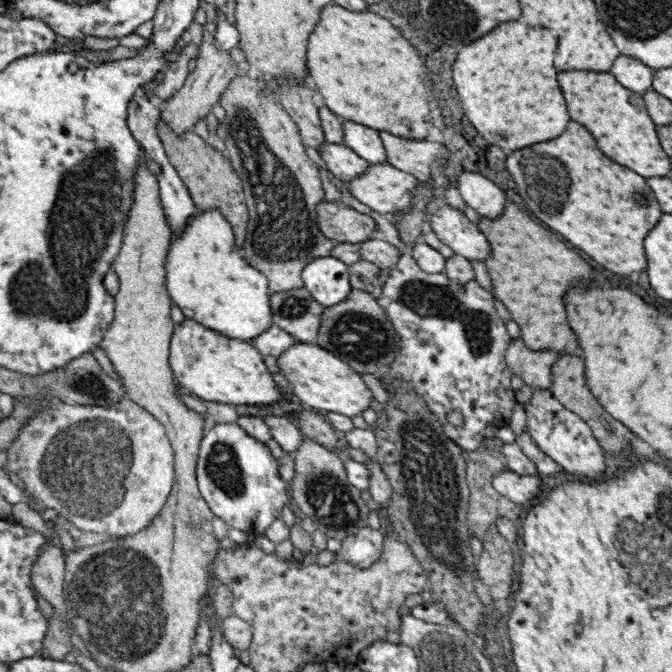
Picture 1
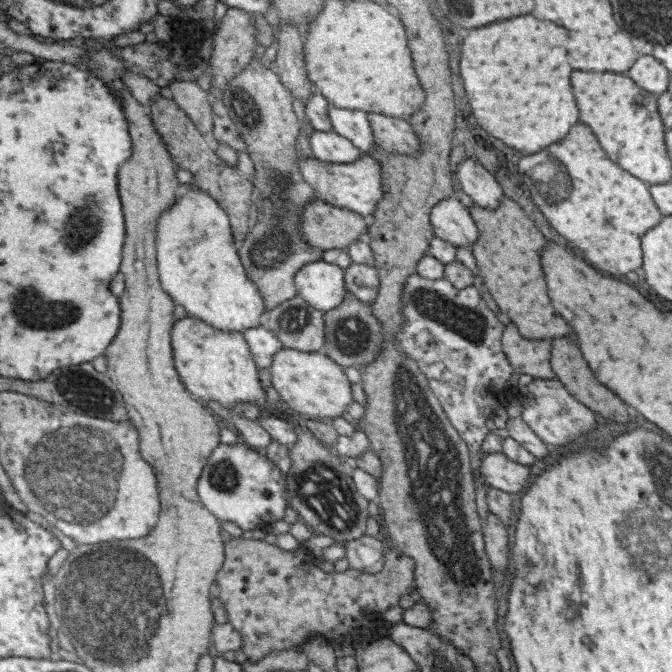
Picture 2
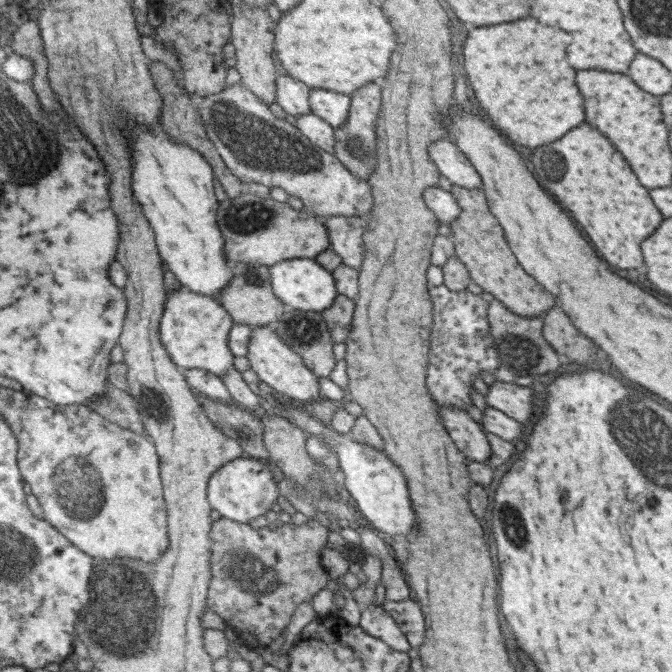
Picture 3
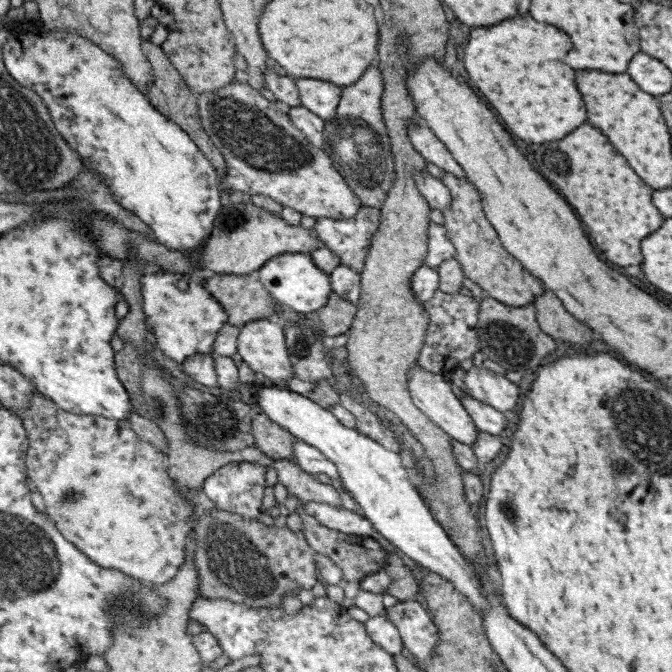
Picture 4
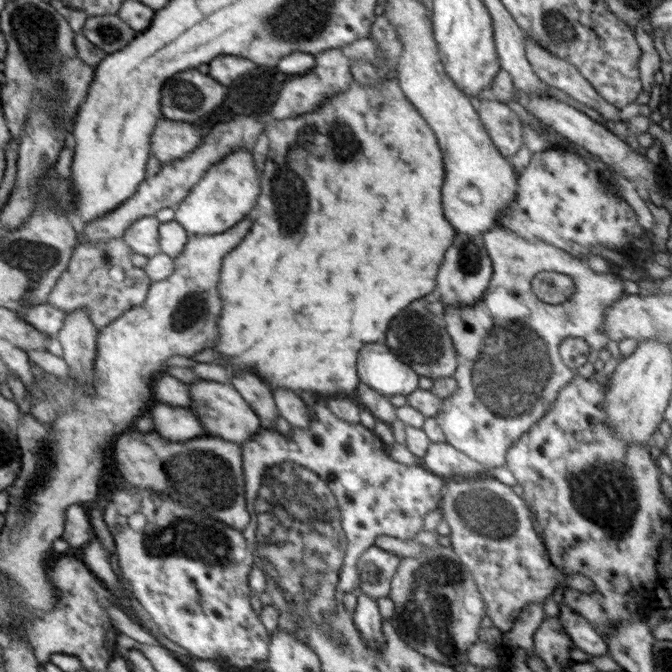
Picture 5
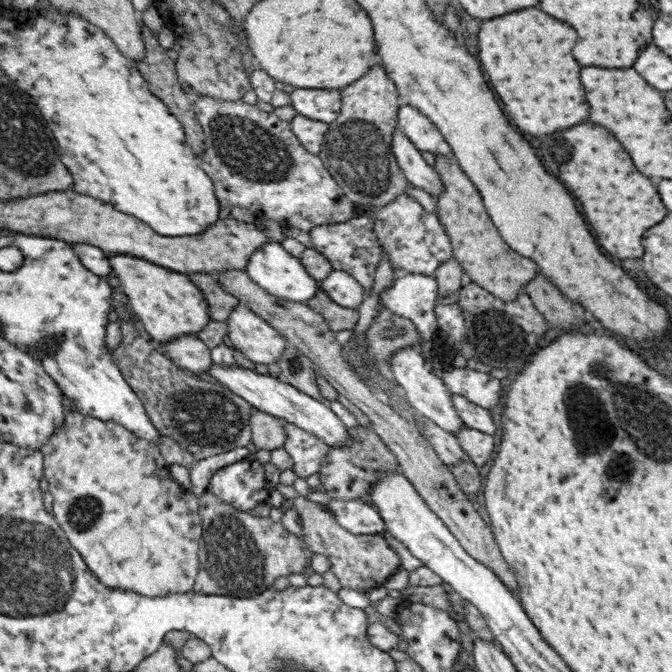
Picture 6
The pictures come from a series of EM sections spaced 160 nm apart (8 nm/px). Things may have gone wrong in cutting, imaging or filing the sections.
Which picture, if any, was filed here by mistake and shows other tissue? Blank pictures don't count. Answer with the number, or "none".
5

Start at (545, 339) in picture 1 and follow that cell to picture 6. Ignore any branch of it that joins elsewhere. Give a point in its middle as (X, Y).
(476, 244)

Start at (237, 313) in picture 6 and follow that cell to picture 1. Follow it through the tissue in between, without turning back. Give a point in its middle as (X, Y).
(321, 380)

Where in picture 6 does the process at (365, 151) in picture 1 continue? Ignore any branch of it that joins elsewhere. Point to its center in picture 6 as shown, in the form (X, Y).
(323, 105)

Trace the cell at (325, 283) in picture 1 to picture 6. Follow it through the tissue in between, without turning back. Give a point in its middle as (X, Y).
(280, 274)

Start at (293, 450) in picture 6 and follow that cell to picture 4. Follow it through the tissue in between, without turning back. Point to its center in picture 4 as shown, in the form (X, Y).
(309, 458)

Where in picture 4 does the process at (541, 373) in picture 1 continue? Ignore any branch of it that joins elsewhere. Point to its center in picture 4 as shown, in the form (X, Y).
(510, 336)

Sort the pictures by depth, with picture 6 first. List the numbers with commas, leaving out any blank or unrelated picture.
6, 4, 3, 2, 1

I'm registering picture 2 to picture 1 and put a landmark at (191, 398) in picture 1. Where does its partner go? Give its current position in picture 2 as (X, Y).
(191, 409)

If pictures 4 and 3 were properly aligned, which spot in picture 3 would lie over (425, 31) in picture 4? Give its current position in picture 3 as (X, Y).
(425, 31)

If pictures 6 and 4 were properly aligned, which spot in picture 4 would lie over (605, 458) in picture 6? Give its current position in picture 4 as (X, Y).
(607, 457)

